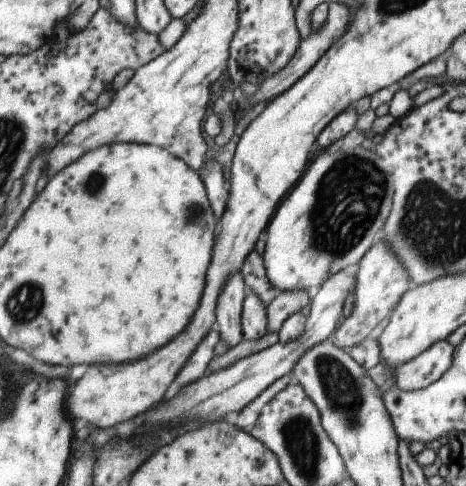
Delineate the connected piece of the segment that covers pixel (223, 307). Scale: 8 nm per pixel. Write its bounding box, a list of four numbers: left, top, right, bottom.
[216,272,248,347]

